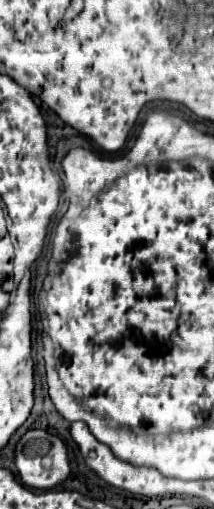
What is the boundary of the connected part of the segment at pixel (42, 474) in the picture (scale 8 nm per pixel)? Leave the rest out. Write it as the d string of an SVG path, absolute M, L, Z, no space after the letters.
M32 429L28 431L16 445L16 467L20 473L20 479L24 485L32 489L54 489L60 485L64 479L70 477L72 467L70 467L70 457L64 441L56 435L50 435L42 429Z

